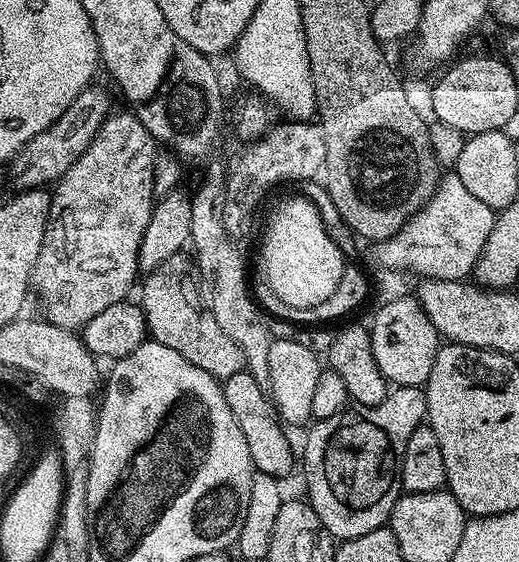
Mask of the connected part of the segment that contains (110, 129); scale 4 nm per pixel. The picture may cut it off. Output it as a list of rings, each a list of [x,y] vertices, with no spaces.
[[[130,110],[118,111],[108,115],[99,132],[93,137],[89,149],[85,149],[85,153],[81,153],[81,157],[77,157],[77,161],[73,161],[71,168],[57,180],[53,187],[51,216],[45,229],[45,241],[41,241],[41,253],[37,257],[33,287],[34,290],[39,290],[39,299],[43,302],[44,312],[42,311],[42,314],[47,322],[64,327],[66,331],[78,332],[89,321],[93,321],[93,317],[97,317],[97,313],[109,309],[109,305],[117,305],[128,298],[127,290],[130,289],[131,282],[134,281],[135,275],[137,276],[139,271],[141,237],[145,237],[145,225],[149,225],[151,210],[155,208],[157,202],[153,193],[153,161],[157,154],[155,139],[149,133],[149,129],[145,129],[145,125],[141,125],[141,121]]]

